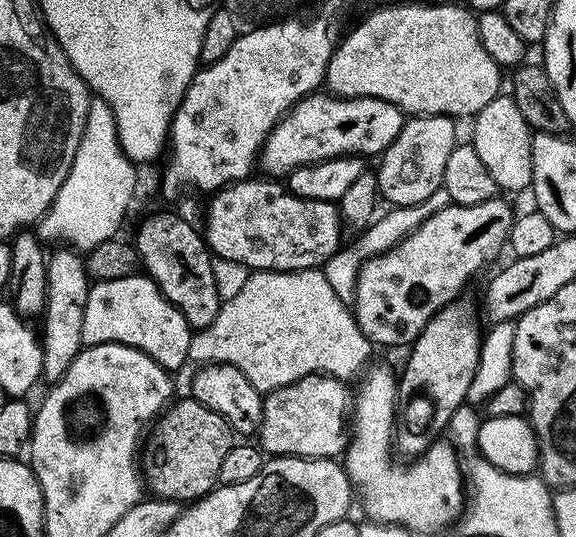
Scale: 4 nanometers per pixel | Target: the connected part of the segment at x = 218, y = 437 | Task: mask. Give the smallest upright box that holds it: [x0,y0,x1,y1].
[144,399,236,502]

